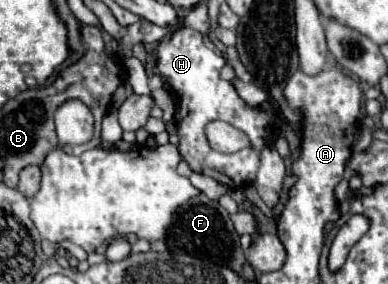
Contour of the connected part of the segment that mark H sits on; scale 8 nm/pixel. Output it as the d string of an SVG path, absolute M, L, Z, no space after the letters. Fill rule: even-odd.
M186 27L170 37L164 37L156 47L156 61L154 61L154 75L166 79L170 91L176 99L176 125L178 125L178 139L180 139L180 155L190 165L194 173L208 175L214 181L226 185L228 189L244 187L256 181L256 173L260 167L260 153L264 147L272 145L272 123L274 113L262 107L250 107L242 101L236 87L230 81L220 77L220 69L224 67L224 59L220 53L212 51L204 45L202 33ZM212 119L222 119L232 123L234 127L242 129L250 145L236 153L218 153L214 151L204 135L204 125Z

